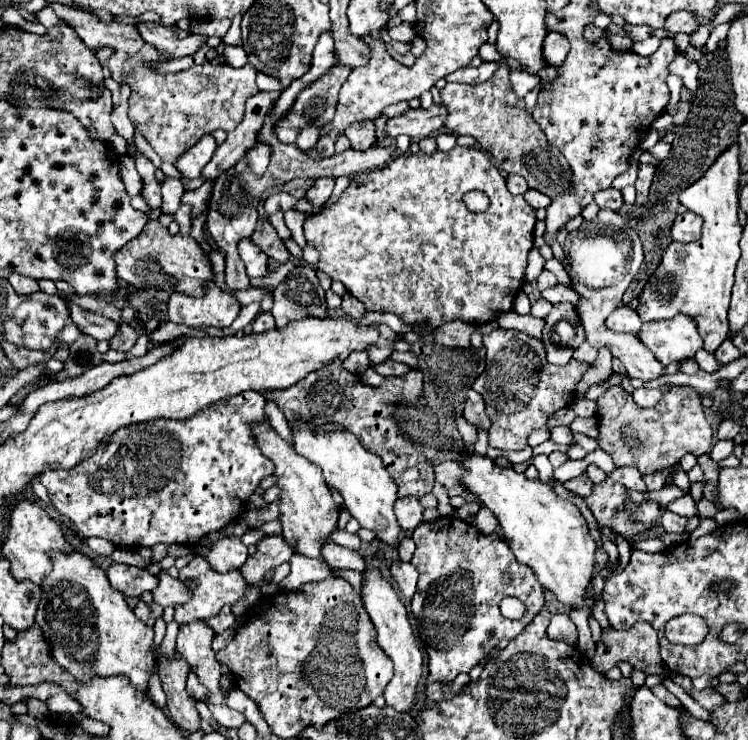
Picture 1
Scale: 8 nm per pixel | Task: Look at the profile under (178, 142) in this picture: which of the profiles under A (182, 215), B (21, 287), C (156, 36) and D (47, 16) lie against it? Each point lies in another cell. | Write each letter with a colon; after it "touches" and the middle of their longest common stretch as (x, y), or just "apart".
A: apart
B: apart
C: touches (149, 43)
D: touches (58, 15)

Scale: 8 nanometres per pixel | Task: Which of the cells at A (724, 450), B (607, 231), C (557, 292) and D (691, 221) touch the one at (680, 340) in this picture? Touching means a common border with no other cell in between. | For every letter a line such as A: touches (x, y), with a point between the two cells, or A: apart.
A: apart
B: touches (649, 350)
C: apart
D: apart

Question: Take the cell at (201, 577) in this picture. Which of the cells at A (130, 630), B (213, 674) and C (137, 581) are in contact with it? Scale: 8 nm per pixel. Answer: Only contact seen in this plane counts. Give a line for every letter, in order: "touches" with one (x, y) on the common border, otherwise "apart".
A: apart
B: touches (192, 620)
C: apart

